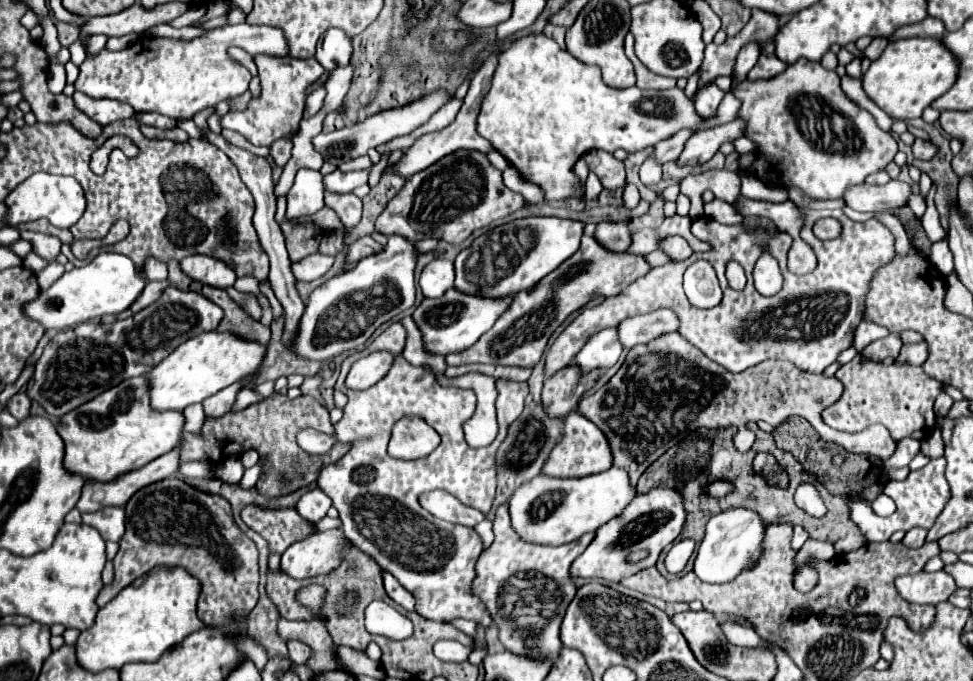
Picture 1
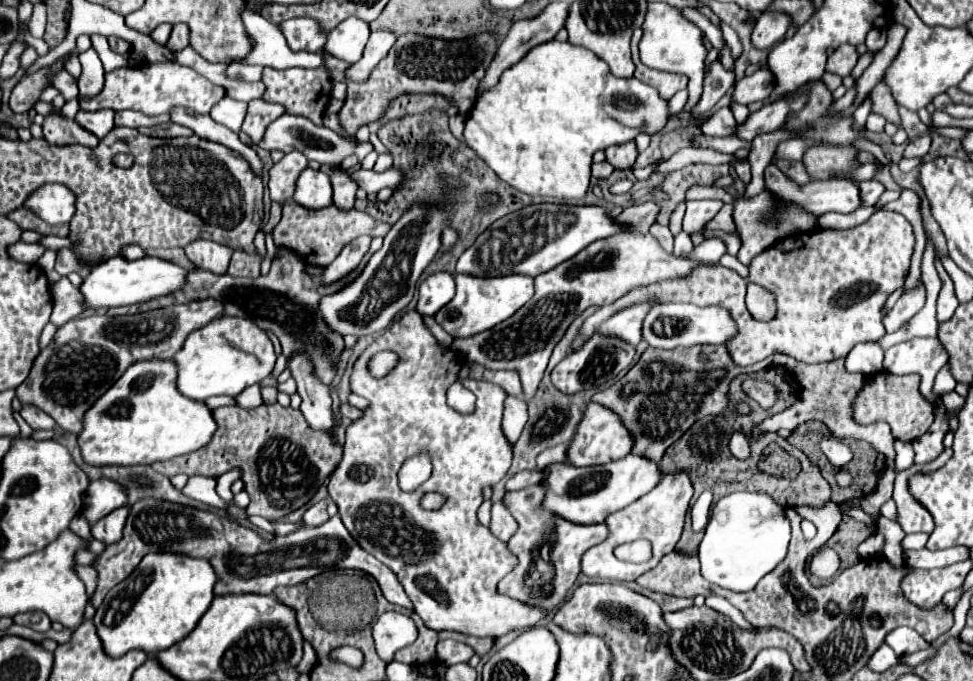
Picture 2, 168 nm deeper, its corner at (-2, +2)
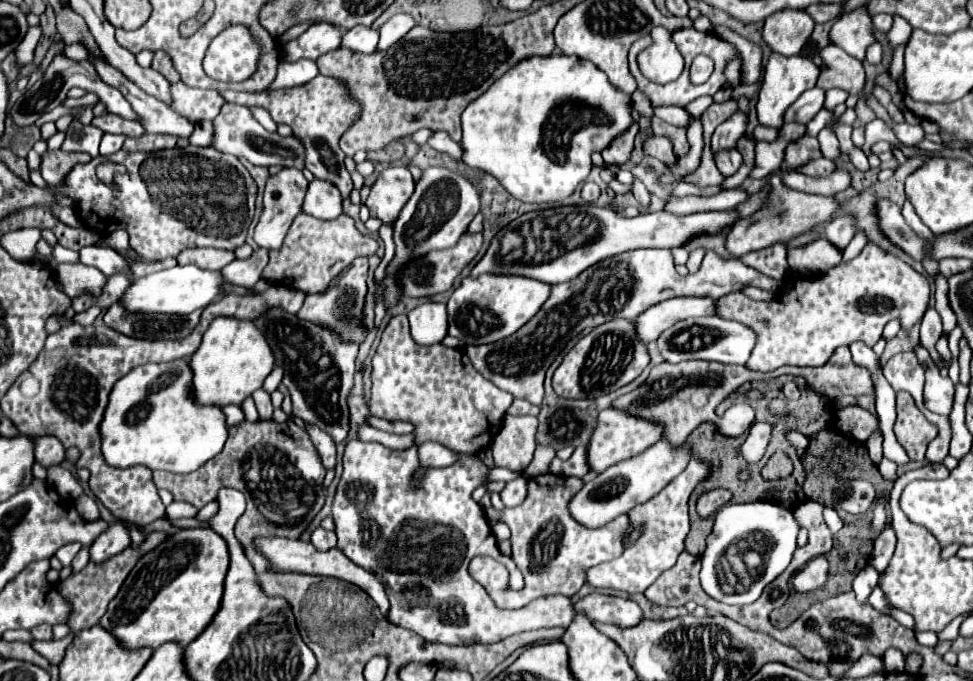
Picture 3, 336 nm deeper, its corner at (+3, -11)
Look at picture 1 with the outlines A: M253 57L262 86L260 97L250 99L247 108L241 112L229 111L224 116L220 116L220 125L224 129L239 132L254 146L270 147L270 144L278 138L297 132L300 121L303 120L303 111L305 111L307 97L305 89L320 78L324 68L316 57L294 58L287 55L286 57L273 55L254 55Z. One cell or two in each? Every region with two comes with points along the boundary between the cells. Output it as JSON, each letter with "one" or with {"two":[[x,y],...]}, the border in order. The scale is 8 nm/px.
{"A":"one"}

